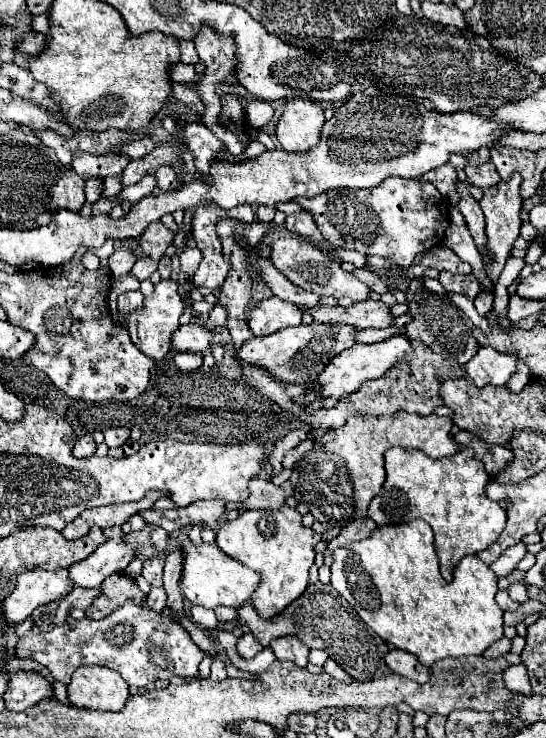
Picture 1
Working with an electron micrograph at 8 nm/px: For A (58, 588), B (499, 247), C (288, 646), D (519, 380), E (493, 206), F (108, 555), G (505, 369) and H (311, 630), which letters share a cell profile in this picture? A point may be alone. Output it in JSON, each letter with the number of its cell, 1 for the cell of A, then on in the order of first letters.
{"A":1,"B":2,"C":3,"D":4,"E":2,"F":5,"G":6,"H":7}

